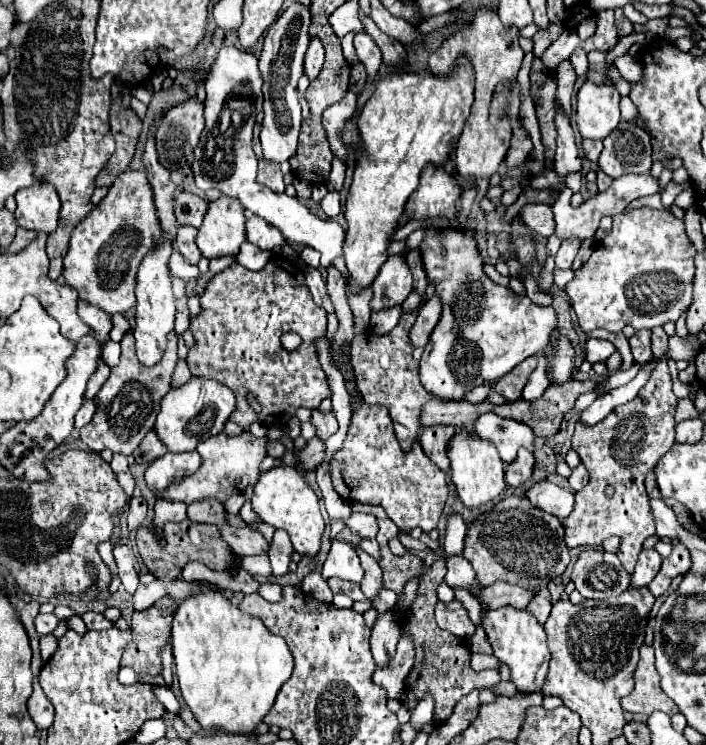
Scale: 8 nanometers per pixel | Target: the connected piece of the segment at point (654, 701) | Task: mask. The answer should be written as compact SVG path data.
M650 646L640 648L640 660L634 672L634 692L622 698L622 708L650 716L654 710L662 710L668 716L678 712L678 706L662 692L660 676L654 666L654 650Z

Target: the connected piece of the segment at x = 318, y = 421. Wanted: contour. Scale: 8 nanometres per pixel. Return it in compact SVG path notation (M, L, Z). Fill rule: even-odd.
M314 410L312 412L312 418L310 418L310 424L316 428L316 436L320 440L328 440L338 430L338 422L336 422L334 412Z

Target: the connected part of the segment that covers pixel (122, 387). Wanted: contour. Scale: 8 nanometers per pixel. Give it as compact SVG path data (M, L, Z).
M128 332L120 344L122 344L120 364L112 368L110 378L104 382L100 392L94 396L96 414L94 414L90 424L80 428L80 438L92 452L102 452L104 448L108 448L112 452L130 456L138 448L138 444L142 442L144 434L154 426L156 414L158 414L158 408L160 408L158 406L160 398L170 390L170 378L172 378L174 366L178 362L176 334L170 332L168 348L166 348L160 364L154 366L154 368L144 368L136 360L132 332Z

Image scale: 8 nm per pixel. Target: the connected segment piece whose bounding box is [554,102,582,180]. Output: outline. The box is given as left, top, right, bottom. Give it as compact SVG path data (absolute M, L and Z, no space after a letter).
M556 102L556 132L558 132L558 140L556 140L556 174L564 180L568 172L576 172L582 168L582 158L578 154L578 148L574 144L574 132L570 126L570 120L566 116L566 112L560 108L560 104Z

